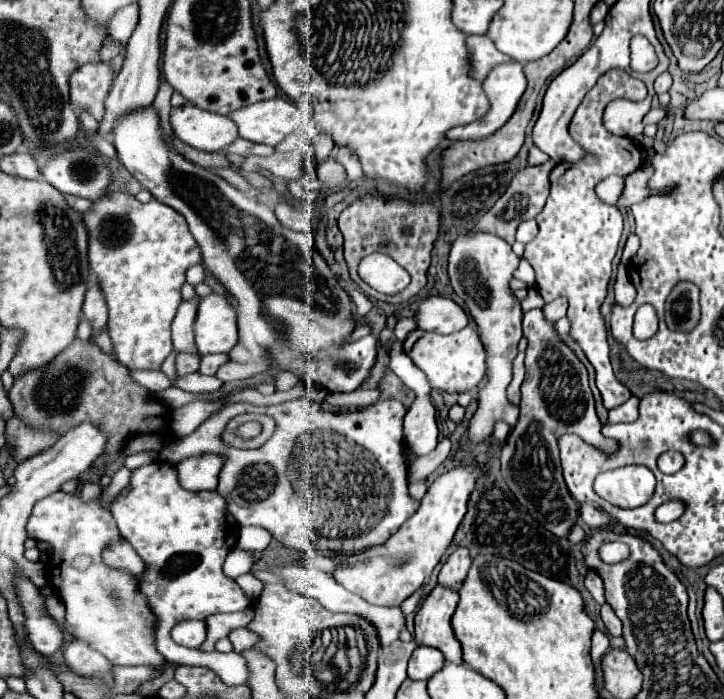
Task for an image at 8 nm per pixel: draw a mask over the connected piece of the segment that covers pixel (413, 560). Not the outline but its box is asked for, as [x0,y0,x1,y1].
[334,467,478,607]

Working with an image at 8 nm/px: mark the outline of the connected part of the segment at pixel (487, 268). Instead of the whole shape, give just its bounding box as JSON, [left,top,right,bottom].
[448,233,522,443]

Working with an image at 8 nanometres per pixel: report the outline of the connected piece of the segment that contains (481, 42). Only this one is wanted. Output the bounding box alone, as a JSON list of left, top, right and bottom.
[468,35,512,79]

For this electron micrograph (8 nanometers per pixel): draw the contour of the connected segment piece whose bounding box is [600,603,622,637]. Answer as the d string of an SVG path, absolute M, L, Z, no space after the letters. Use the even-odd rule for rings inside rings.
M608 603L602 605L602 613L600 615L602 615L602 621L604 621L604 625L606 625L606 629L608 629L608 633L612 637L622 635L622 621L616 617L616 613L612 611L612 607Z

